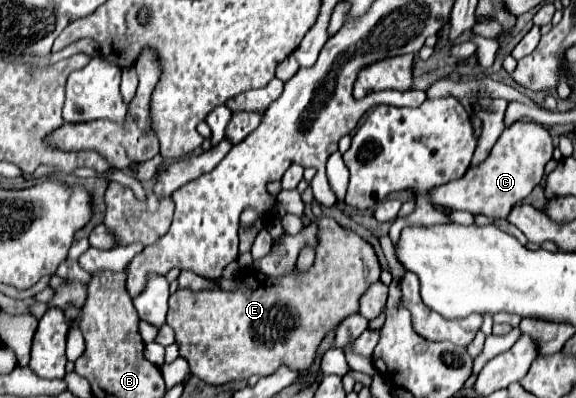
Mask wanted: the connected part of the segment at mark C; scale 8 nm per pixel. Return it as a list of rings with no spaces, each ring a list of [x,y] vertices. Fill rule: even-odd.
[[[517,121],[501,133],[489,157],[481,165],[471,167],[461,179],[433,187],[427,191],[427,199],[433,205],[447,205],[457,211],[481,213],[487,217],[507,217],[511,207],[525,199],[533,187],[541,183],[543,169],[553,157],[554,148],[551,135],[543,125],[533,121]]]

